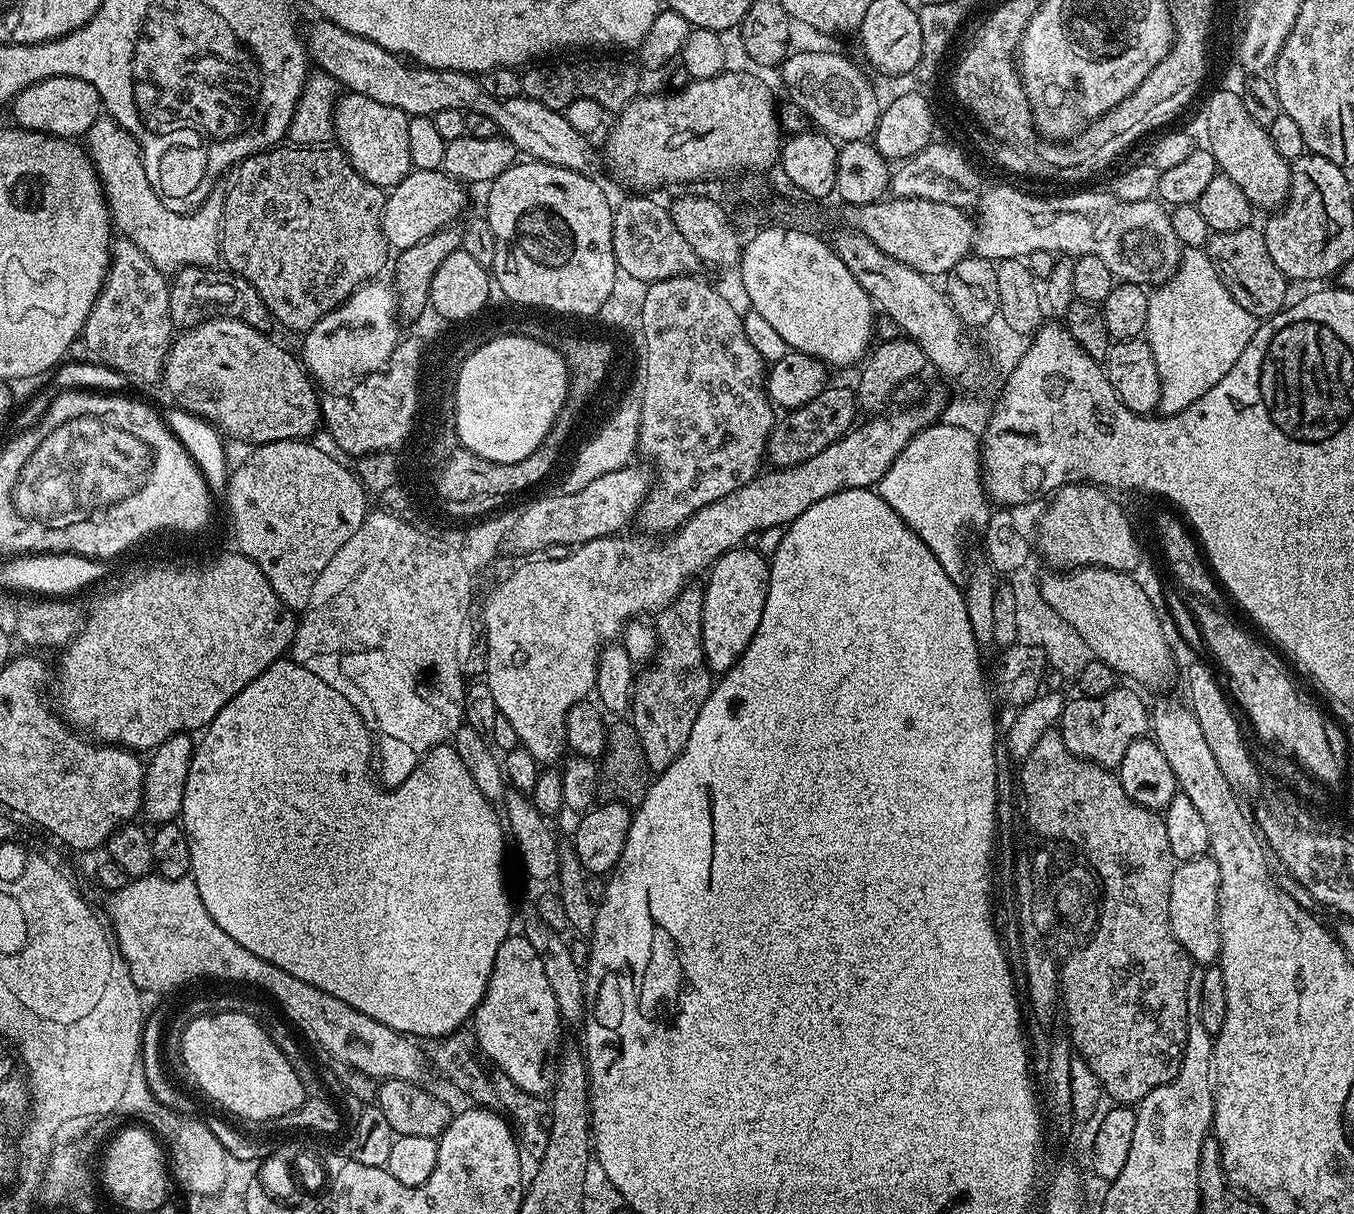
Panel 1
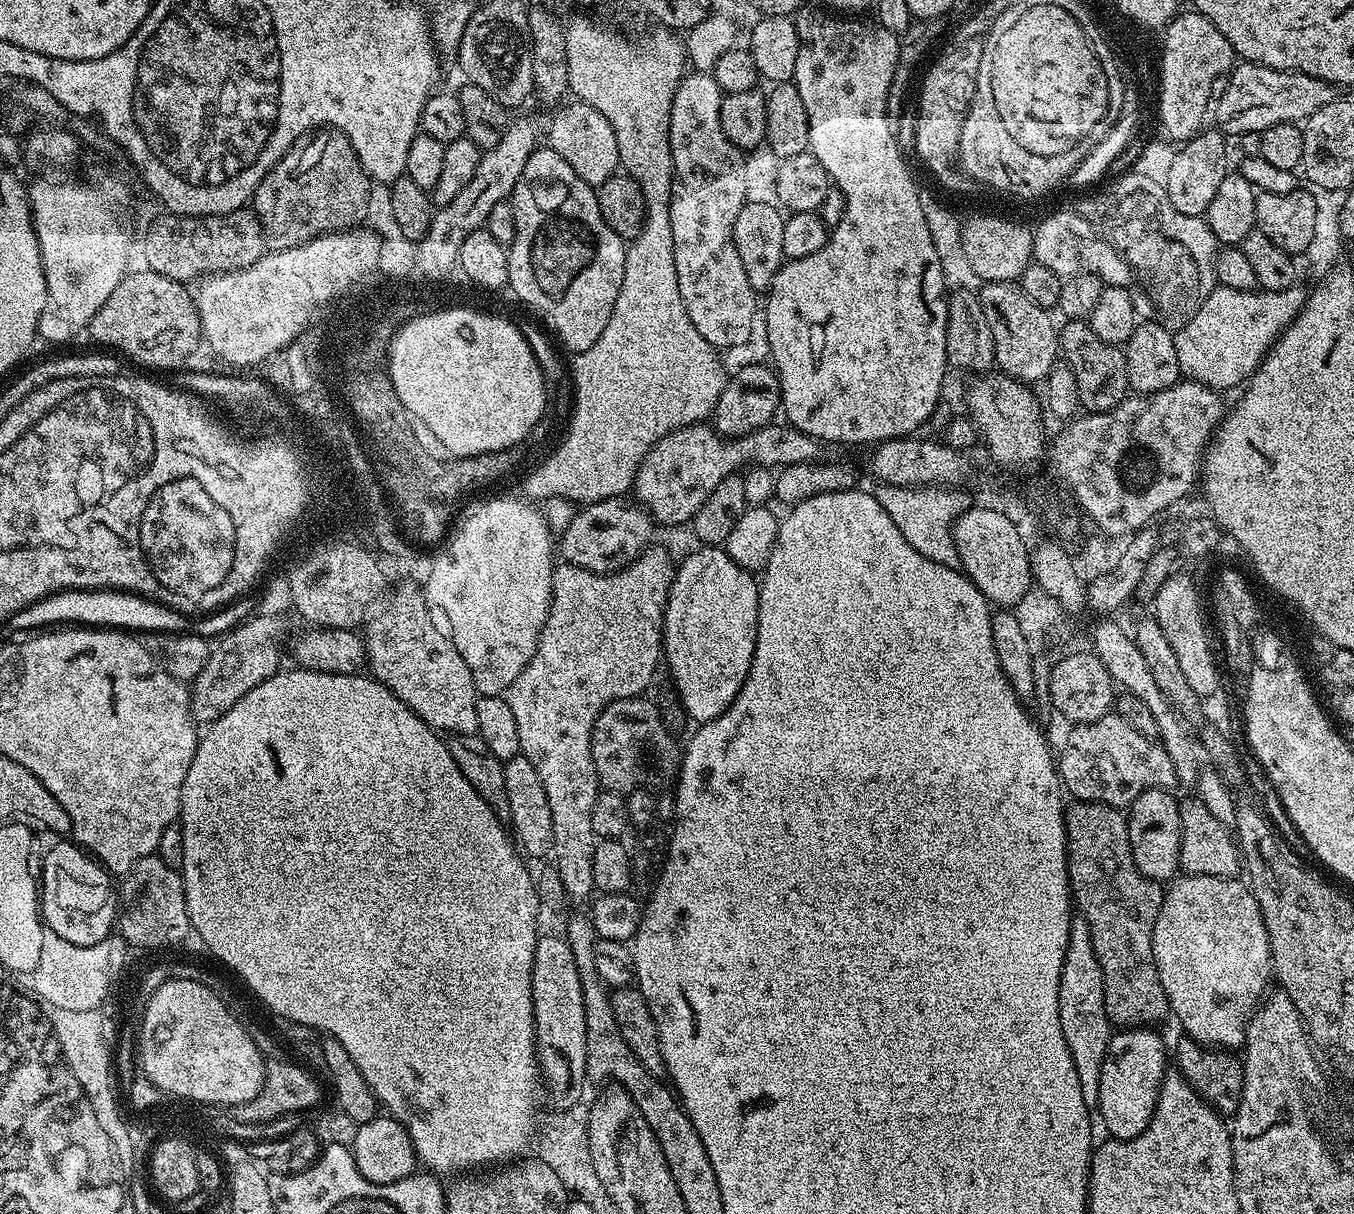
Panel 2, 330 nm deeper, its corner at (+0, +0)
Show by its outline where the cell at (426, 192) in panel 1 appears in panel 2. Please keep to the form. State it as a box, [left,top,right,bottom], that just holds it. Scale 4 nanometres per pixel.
[194,226,382,366]

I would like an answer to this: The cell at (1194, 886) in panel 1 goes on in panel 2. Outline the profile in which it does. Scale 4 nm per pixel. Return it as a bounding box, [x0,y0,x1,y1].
[1152,875,1273,1050]

